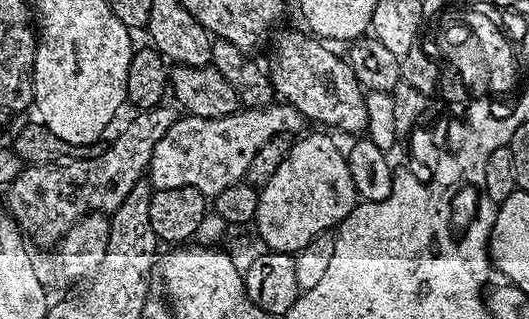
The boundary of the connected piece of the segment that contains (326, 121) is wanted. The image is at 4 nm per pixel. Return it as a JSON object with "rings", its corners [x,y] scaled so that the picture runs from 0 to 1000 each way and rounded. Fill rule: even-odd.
{"rings":[[[537,97],[522,125],[512,125],[510,245],[520,295],[565,361],[575,364],[577,376],[590,382],[592,373],[594,382],[607,386],[607,401],[637,398],[643,411],[694,414],[690,288],[671,248],[669,219],[656,182],[643,176],[641,185],[620,150],[626,144],[618,132],[584,116],[569,97]]]}

